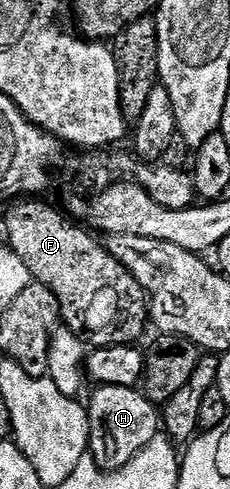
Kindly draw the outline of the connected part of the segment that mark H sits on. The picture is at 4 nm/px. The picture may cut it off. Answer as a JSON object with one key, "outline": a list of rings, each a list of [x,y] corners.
{"outline":[[[106,384],[93,391],[86,405],[90,418],[89,454],[102,469],[112,472],[127,465],[160,433],[161,416],[158,407],[138,389]]]}

